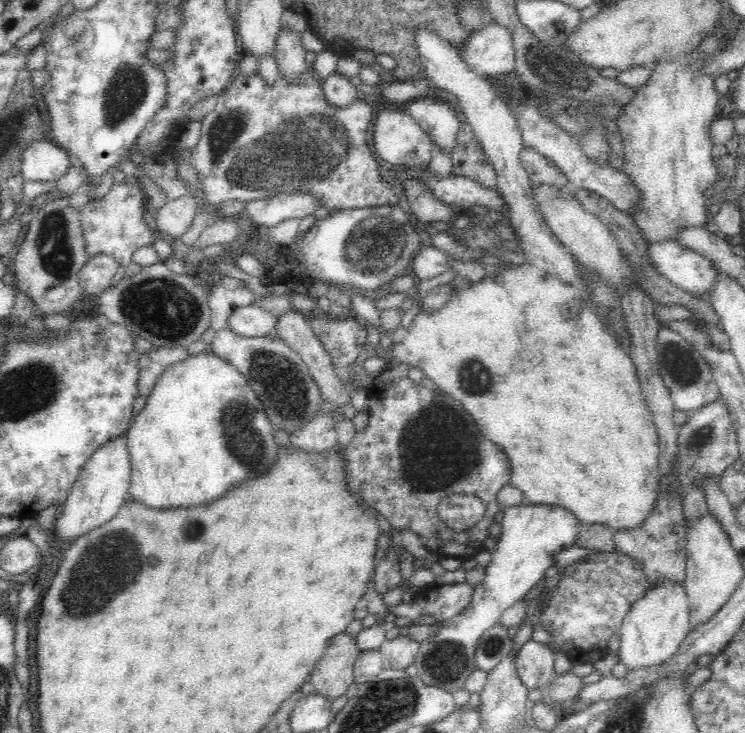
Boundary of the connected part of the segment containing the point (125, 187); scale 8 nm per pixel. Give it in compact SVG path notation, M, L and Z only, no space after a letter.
M134 178L124 184L114 184L114 188L95 203L80 207L79 222L85 240L85 252L89 256L107 254L118 261L118 266L128 266L133 260L133 254L140 246L152 245L153 232L148 224L144 224L142 208L146 204L144 190L138 190Z

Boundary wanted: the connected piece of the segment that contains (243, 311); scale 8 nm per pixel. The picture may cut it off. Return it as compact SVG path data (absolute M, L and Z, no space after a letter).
M257 304L235 308L226 322L230 330L244 338L266 336L275 328L274 316Z

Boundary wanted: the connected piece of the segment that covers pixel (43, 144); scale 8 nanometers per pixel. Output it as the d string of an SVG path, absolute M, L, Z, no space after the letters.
M51 140L37 141L32 142L22 154L22 176L24 180L32 182L56 184L56 181L68 172L74 160Z

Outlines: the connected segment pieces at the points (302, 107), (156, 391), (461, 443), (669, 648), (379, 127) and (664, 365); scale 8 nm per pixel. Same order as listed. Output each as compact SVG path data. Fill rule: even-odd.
M308 69L304 74L301 74L300 80L296 84L288 83L288 79L275 77L278 82L274 86L269 86L264 83L264 78L258 76L243 76L237 75L236 80L224 90L224 94L217 96L217 105L215 109L209 112L202 122L200 142L197 146L194 146L190 152L190 160L188 161L190 166L195 168L196 177L199 180L200 194L206 194L206 198L210 200L210 204L218 206L225 200L242 200L242 202L250 202L251 200L258 200L268 198L274 194L280 193L309 193L319 198L321 206L324 208L332 208L334 210L346 210L366 208L373 206L384 205L398 205L398 196L391 190L391 186L384 184L376 166L378 162L374 160L374 156L370 154L370 148L366 146L366 130L370 128L372 124L372 106L366 104L366 102L358 102L355 100L345 107L336 107L330 105L326 101L323 84L321 80L315 75L312 69Z
M214 352L188 355L159 376L145 407L124 434L131 457L128 500L155 509L204 506L212 502L210 498L220 498L228 488L234 490L240 482L268 472L277 458L278 444L272 428L260 399L235 366Z
M392 362L366 388L369 423L365 428L357 430L346 448L344 483L352 496L378 511L392 528L410 529L416 533L429 552L440 557L464 560L484 549L483 541L489 536L488 528L498 520L502 508L497 502L497 494L509 485L510 461L500 446L483 439L477 422L472 420L472 416L457 400L439 389L428 389L415 383L408 377L409 369L406 363ZM459 493L476 496L486 505L486 516L462 532L447 528L437 516L440 500Z
M666 579L664 582L656 582L651 589L646 588L643 597L632 603L632 608L624 617L620 646L616 650L618 663L623 664L628 672L658 666L672 658L690 632L689 614L685 586Z
M403 107L380 110L380 114L376 114L373 142L377 158L380 158L380 161L386 161L397 166L406 166L410 169L424 167L427 163L429 164L435 149L432 138L428 137L428 133L420 128L420 125Z
M662 326L657 332L655 347L660 377L662 377L664 386L672 397L674 408L693 413L712 402L712 400L719 398L719 386L713 379L712 367L697 351L697 348L679 332L669 329L667 326Z

